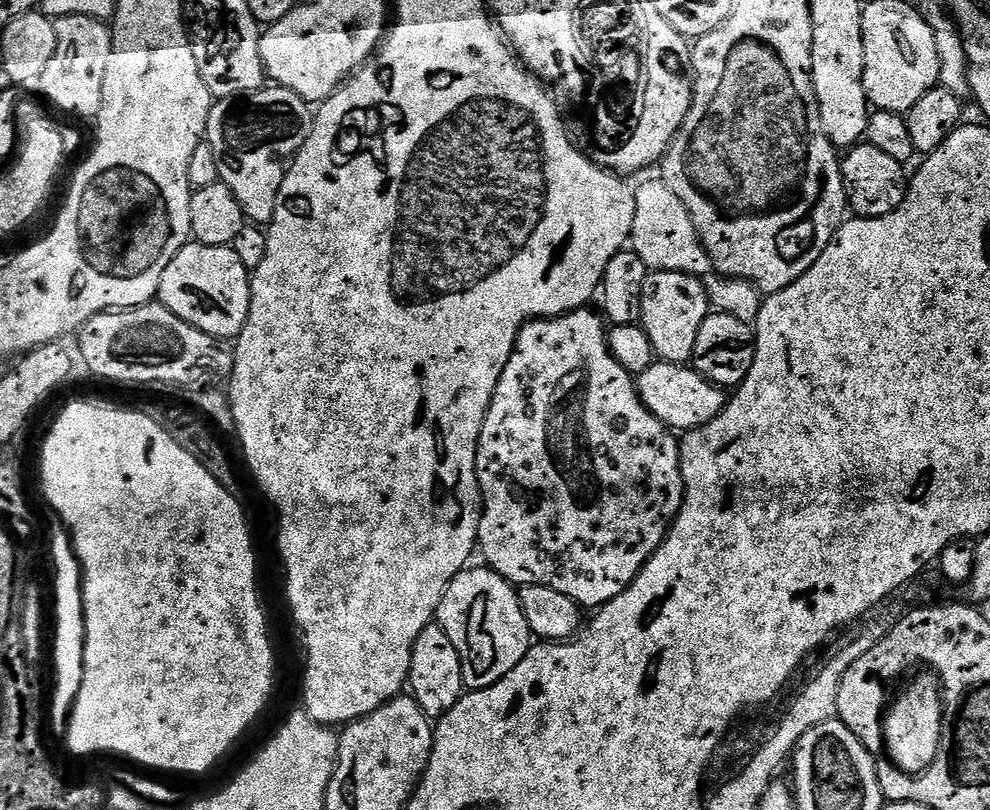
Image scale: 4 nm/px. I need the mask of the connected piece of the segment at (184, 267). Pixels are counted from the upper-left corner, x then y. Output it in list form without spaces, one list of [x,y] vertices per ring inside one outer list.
[[[189,242],[172,259],[170,266],[166,266],[158,300],[190,326],[216,337],[221,342],[228,342],[239,336],[246,326],[251,293],[250,273],[246,266],[242,266],[242,262],[238,262],[238,254],[234,254],[230,246],[215,248]]]

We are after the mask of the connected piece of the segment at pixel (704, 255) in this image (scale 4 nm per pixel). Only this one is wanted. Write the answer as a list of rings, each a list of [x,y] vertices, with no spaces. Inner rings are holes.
[[[648,180],[641,188],[635,189],[636,209],[630,237],[631,251],[636,252],[651,271],[685,272],[691,276],[708,278],[714,272],[712,260],[694,230],[694,222],[686,206],[682,206],[682,198],[678,198],[678,194],[674,194],[674,190],[670,190],[667,184],[656,180]]]

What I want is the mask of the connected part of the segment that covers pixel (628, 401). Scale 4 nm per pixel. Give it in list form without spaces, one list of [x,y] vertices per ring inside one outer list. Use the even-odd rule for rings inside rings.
[[[582,307],[576,312],[567,312],[564,316],[529,320],[518,334],[510,362],[506,362],[506,370],[502,370],[502,378],[498,378],[498,386],[488,407],[476,451],[476,462],[482,473],[478,552],[479,555],[484,555],[483,563],[487,567],[513,586],[550,586],[550,590],[566,594],[566,598],[580,605],[581,609],[596,610],[618,598],[618,594],[632,585],[636,575],[644,569],[644,563],[660,549],[660,544],[668,537],[668,530],[676,521],[676,515],[680,513],[684,501],[684,475],[680,469],[680,440],[677,433],[654,418],[654,414],[650,414],[650,410],[642,402],[632,373],[627,372],[618,358],[612,356],[605,321],[588,311],[592,310]]]

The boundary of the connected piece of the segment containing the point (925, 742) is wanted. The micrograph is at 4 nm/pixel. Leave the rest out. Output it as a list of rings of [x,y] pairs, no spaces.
[[[925,672],[889,707],[885,715],[884,740],[889,761],[903,772],[921,775],[936,760],[943,743],[944,710],[939,677]]]

